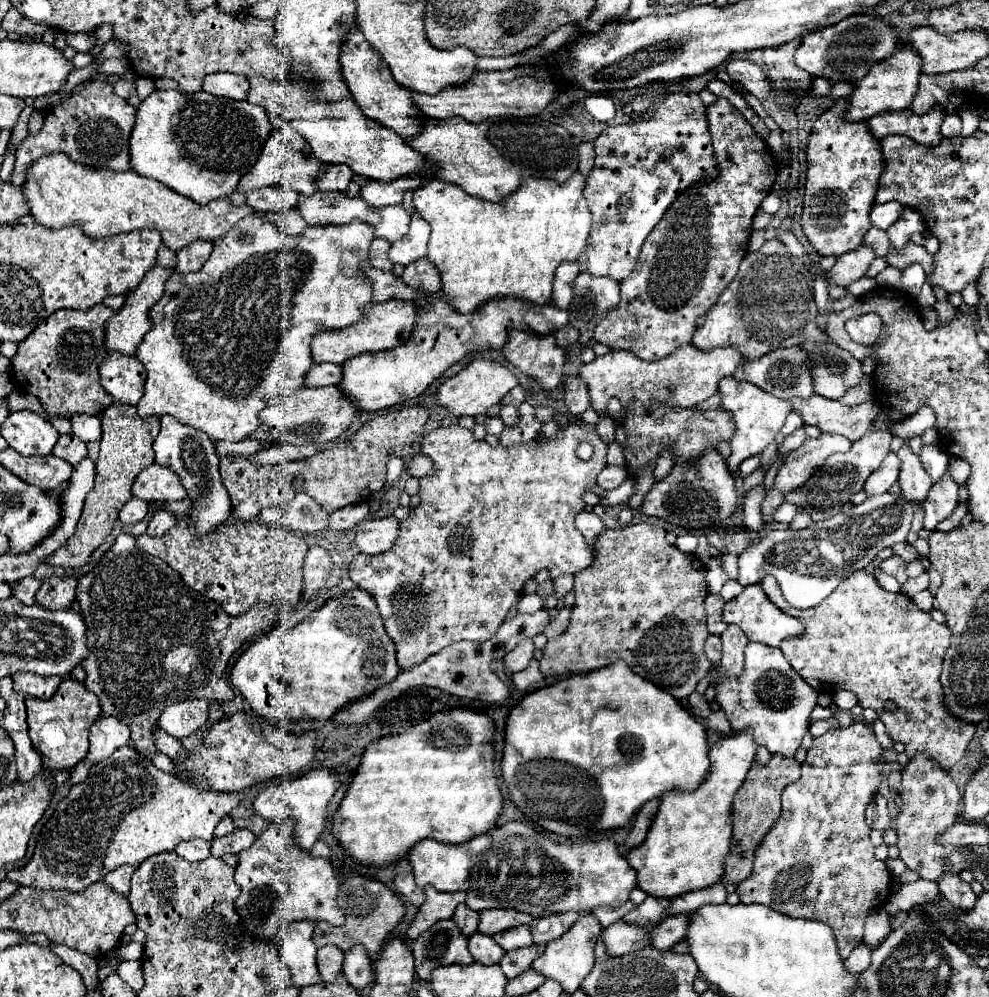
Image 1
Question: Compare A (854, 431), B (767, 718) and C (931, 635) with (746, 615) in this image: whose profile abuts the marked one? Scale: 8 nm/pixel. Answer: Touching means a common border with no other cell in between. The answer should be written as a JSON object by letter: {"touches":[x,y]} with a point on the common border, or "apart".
{"A":"apart","B":{"touches":[764,644]},"C":{"touches":[786,613]}}

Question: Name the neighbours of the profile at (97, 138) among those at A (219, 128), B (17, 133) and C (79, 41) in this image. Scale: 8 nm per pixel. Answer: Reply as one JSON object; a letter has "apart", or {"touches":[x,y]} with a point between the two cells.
{"A":{"touches":[130,138]},"B":{"touches":[20,142]},"C":"apart"}

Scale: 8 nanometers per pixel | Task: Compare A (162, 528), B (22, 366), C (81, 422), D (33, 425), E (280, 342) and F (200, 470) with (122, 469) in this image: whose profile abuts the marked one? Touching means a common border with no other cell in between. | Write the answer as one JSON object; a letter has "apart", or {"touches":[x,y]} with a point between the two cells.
{"A":"apart","B":{"touches":[106,408]},"C":{"touches":[101,428]},"D":"apart","E":{"touches":[143,417]},"F":{"touches":[154,440]}}

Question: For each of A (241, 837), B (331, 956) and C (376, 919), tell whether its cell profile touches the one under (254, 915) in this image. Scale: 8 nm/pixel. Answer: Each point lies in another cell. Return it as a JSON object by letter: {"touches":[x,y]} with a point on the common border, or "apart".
{"A":{"touches":[247,847]},"B":"apart","C":{"touches":[338,907]}}

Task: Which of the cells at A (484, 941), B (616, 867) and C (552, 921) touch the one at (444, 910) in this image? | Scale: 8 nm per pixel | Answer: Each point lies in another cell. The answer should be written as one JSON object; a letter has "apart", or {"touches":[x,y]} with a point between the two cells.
{"A":"apart","B":{"touches":[447,891]},"C":"apart"}

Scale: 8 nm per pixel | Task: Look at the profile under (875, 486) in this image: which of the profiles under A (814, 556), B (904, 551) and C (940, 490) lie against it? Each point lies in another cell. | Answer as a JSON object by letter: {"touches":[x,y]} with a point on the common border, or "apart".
{"A":{"touches":[878,494]},"B":"apart","C":"apart"}

